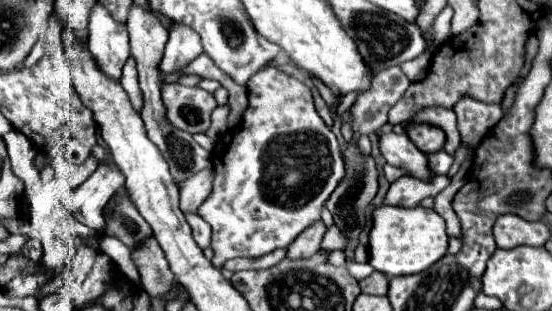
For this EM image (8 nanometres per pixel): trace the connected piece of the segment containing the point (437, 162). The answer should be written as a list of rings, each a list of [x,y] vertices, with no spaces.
[[[440,150],[440,152],[434,152],[434,154],[428,154],[426,156],[428,158],[428,166],[430,166],[430,170],[432,172],[436,172],[436,174],[446,174],[448,170],[450,170],[450,166],[452,166],[452,156],[450,154],[446,154],[444,150]]]

